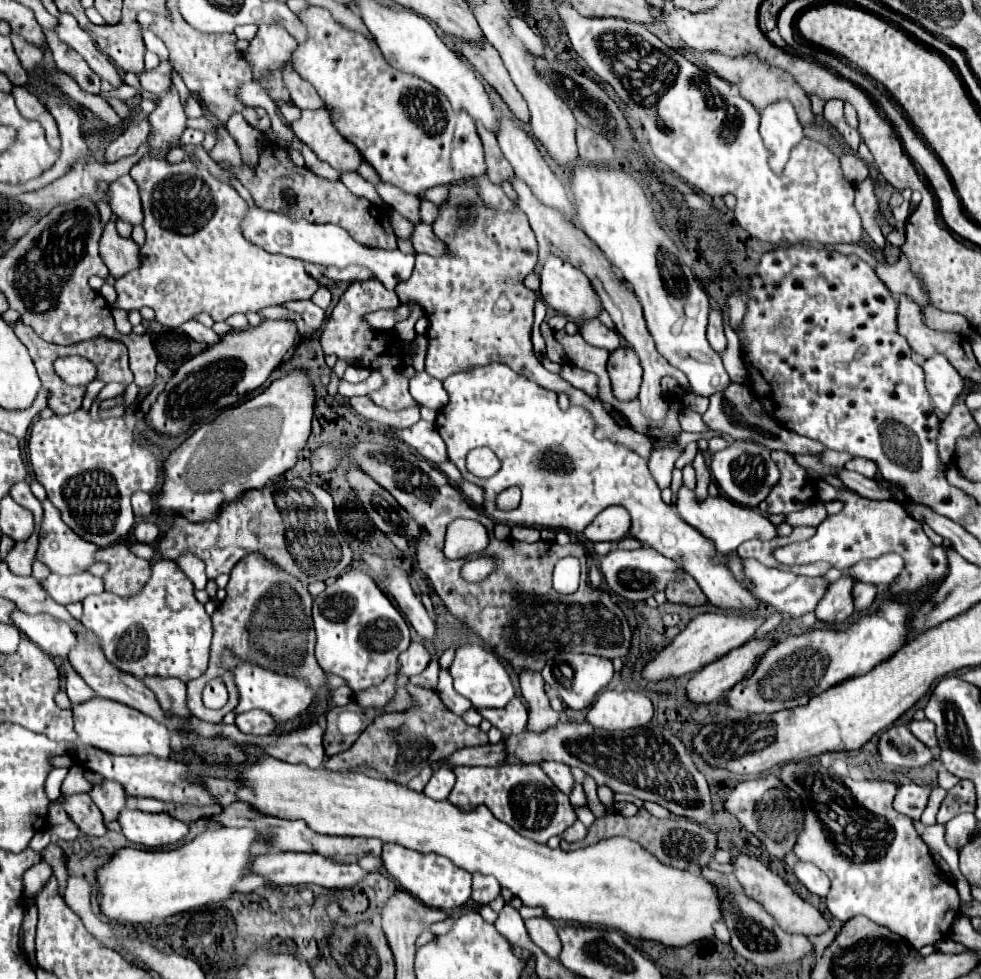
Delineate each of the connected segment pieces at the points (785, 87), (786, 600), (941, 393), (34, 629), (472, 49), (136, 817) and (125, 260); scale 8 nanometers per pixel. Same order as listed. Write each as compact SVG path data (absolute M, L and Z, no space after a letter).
M704 54L704 64L716 72L720 78L728 80L730 84L736 84L738 90L740 90L740 96L746 98L758 112L762 112L762 108L766 108L766 104L772 104L774 100L790 100L790 104L794 104L794 110L798 112L798 118L802 124L814 124L816 122L816 116L810 108L810 100L808 96L804 94L804 90L794 82L794 78L776 68L776 66L770 66L770 64L762 64L756 56L740 56L740 58L728 58L724 54Z
M740 558L742 564L742 580L740 584L746 586L746 590L750 590L760 602L770 604L776 612L788 614L790 618L802 618L808 612L814 612L818 606L818 600L824 596L826 588L828 588L828 580L822 578L808 578L808 576L798 576L792 572L784 572L778 568L768 568L764 564L758 564L758 560L750 560L750 558Z
M942 354L928 358L922 364L922 368L926 376L926 390L934 406L942 414L948 414L954 400L958 400L958 396L962 396L964 392L964 378L954 370L954 366Z
M20 610L12 614L12 620L16 628L26 634L38 648L42 648L52 658L68 658L70 650L76 644L74 632L70 632L70 626L52 618L50 614L40 616L28 616Z
M458 42L462 46L462 56L476 68L476 72L500 94L500 98L506 102L506 106L512 110L514 118L520 122L528 122L530 120L530 112L526 106L526 100L522 98L522 94L516 90L514 82L510 80L498 52L494 50L494 46L490 46L486 42L486 48L480 50L474 44L464 44Z
M126 808L120 812L118 822L122 824L122 832L128 840L146 848L160 848L166 844L180 842L190 830L188 822L176 820L168 812L150 814Z
M108 222L100 238L100 256L110 270L112 278L120 278L126 272L140 268L140 246L132 238L122 238L116 230L116 222Z

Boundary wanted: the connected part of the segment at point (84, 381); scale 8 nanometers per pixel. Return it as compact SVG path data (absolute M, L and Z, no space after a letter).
M64 356L54 362L54 372L68 386L86 388L96 378L96 366L84 356Z

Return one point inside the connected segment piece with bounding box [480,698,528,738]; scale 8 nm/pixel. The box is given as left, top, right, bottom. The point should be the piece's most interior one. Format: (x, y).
(510, 720)

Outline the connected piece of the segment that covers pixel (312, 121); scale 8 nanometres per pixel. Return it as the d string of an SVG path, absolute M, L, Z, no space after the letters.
M302 110L302 118L292 124L294 134L312 152L340 172L358 172L362 156L332 124L326 110Z

